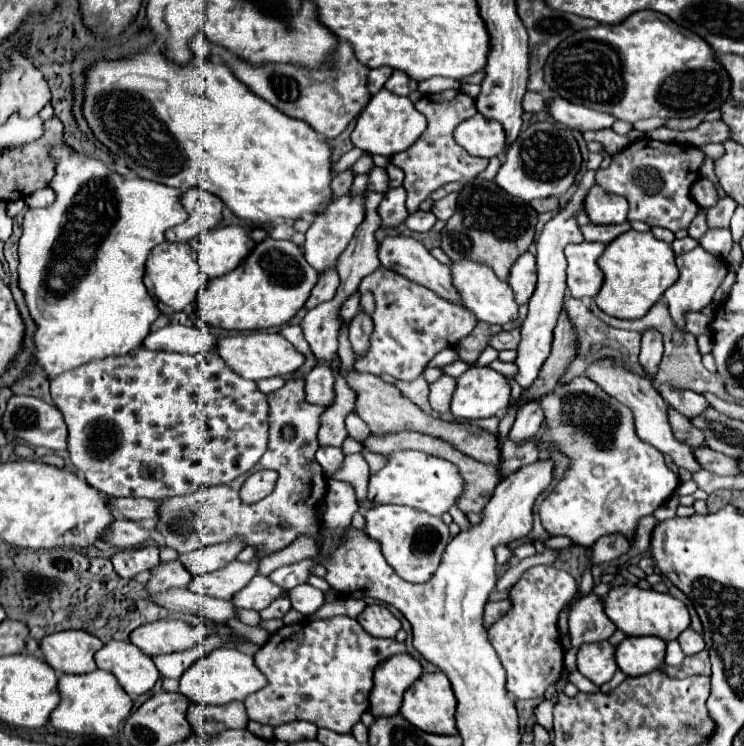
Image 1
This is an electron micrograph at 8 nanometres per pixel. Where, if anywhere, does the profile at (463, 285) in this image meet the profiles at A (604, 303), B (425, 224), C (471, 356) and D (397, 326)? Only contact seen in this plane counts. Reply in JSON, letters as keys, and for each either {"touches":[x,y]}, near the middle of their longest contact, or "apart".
{"A":"apart","B":"apart","C":{"touches":[489,323]},"D":{"touches":[470,311]}}

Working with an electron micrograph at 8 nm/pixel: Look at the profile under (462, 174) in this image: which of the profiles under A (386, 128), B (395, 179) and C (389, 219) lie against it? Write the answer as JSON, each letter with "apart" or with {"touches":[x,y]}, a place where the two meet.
{"A":{"touches":[420,133]},"B":{"touches":[401,169]},"C":{"touches":[405,198]}}

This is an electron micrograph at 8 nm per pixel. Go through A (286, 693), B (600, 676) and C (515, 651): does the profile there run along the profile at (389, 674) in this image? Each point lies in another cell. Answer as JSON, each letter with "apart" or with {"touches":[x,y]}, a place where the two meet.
{"A":{"touches":[373,674]},"B":"apart","C":"apart"}

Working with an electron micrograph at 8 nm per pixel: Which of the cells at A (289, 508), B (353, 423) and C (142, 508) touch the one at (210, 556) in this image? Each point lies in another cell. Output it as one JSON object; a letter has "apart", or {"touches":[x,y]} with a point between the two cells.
{"A":{"touches":[213,544]},"B":"apart","C":"apart"}

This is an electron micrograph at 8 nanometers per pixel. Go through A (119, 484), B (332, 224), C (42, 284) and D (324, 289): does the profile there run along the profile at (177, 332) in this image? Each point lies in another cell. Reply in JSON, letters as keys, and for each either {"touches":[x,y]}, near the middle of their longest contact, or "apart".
{"A":{"touches":[172,351]},"B":"apart","C":{"touches":[144,337]},"D":"apart"}

